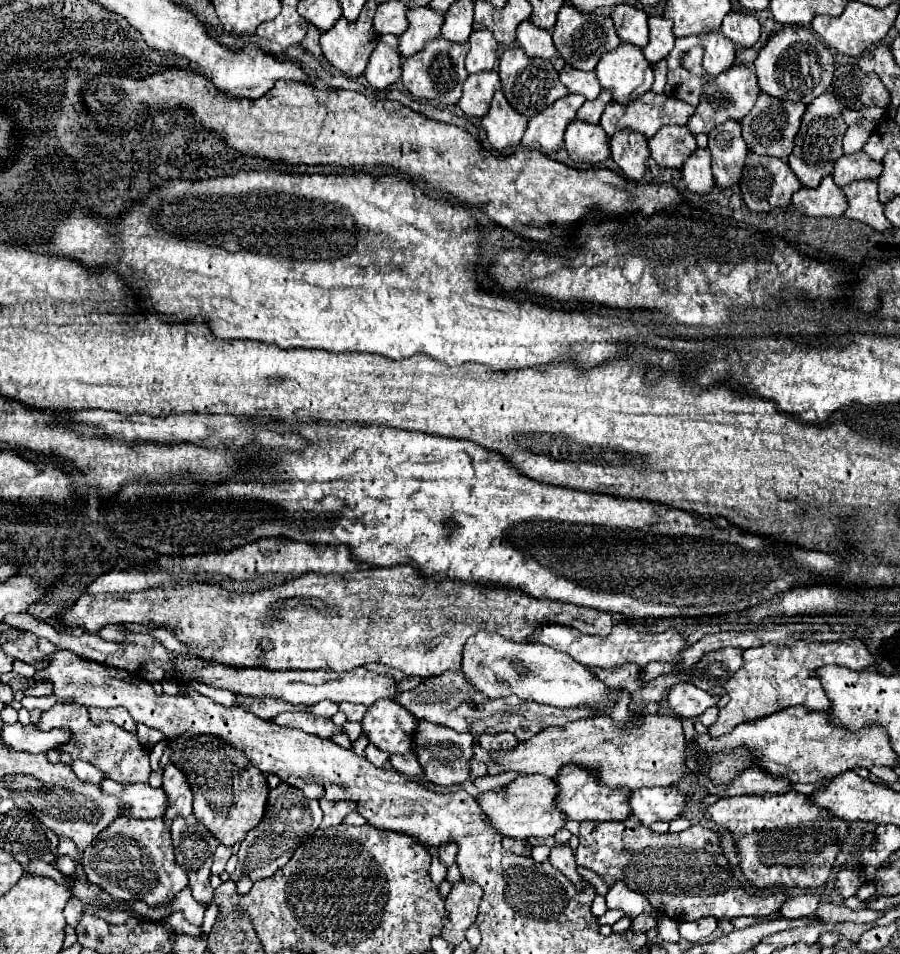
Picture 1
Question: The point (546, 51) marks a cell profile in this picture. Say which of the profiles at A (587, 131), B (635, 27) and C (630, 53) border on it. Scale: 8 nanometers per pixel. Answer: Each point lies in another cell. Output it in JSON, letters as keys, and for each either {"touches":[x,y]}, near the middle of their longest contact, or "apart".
{"A":"apart","B":"apart","C":"apart"}

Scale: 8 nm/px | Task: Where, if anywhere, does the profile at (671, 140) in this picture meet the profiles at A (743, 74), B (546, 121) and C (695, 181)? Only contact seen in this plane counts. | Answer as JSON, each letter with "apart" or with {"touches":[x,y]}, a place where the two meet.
{"A":{"touches":[689,131]},"B":"apart","C":{"touches":[688,158]}}

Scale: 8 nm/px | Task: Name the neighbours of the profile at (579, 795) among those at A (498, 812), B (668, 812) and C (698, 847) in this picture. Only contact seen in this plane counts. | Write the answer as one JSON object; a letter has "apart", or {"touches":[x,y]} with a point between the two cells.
{"A":{"touches":[554,801]},"B":{"touches":[629,805]},"C":{"touches":[606,820]}}

